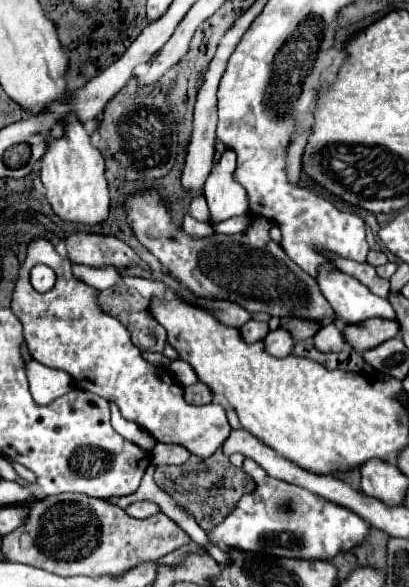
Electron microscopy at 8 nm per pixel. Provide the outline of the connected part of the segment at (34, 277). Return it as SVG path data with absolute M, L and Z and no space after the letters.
M35 266L31 270L31 284L39 292L51 290L55 284L55 272L49 266Z

